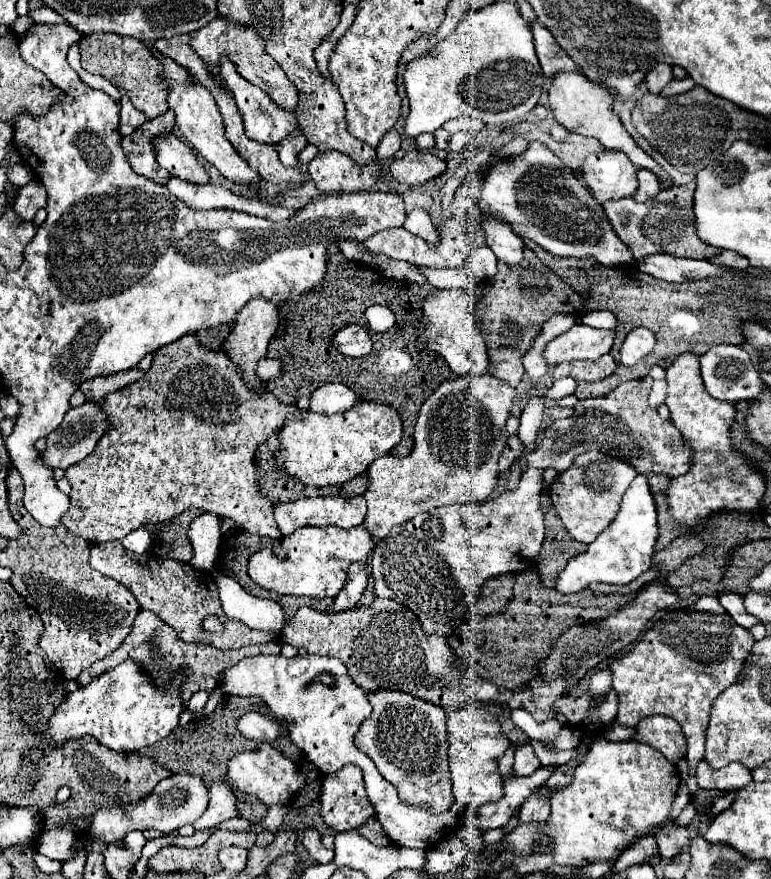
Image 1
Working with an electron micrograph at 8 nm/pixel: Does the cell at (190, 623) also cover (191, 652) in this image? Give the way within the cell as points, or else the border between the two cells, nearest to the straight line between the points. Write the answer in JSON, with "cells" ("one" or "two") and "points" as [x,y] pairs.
{"cells":"two","points":[[163,621],[177,632],[179,639],[189,643],[213,645],[213,647],[219,649]]}

